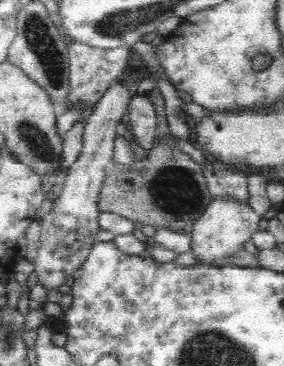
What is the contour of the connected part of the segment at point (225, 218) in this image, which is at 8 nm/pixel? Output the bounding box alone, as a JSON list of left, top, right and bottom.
[188,199,261,266]

